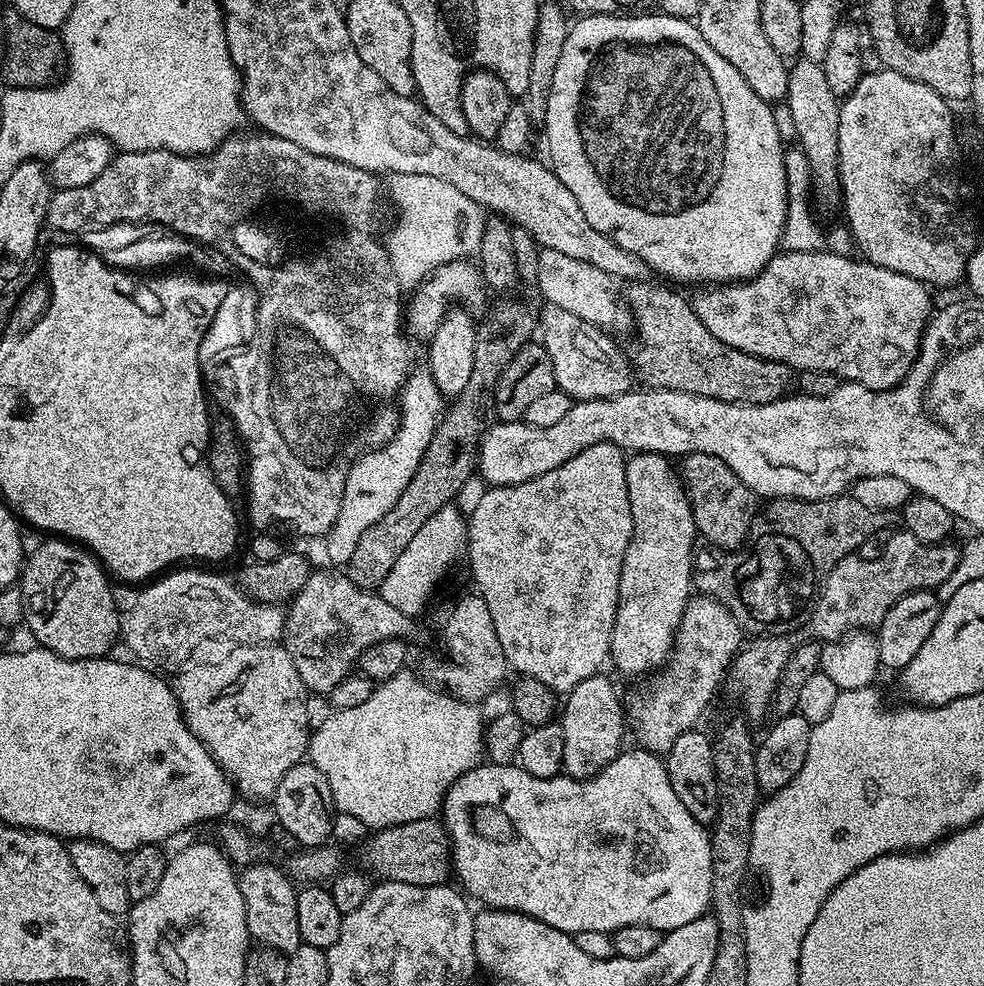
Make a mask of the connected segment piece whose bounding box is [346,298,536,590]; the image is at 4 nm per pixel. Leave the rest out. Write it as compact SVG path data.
M512 298L501 299L504 301L493 306L486 320L479 321L474 342L474 370L470 370L470 382L466 382L466 387L447 405L444 415L440 417L440 425L434 430L434 438L430 438L430 446L426 446L426 454L422 454L422 462L414 478L410 478L406 490L402 490L398 502L394 502L392 509L381 520L374 522L374 526L366 526L366 530L362 530L362 538L358 538L358 546L354 546L354 554L350 554L346 562L346 574L350 582L354 582L358 587L379 589L386 574L394 570L394 562L402 558L402 550L410 546L410 538L414 538L414 534L422 530L422 526L426 524L426 518L430 518L438 510L449 507L455 501L452 499L463 490L464 483L477 471L480 438L486 431L486 425L491 426L498 420L494 402L496 380L502 374L506 362L510 362L510 358L514 358L514 354L521 346L529 343L534 336L535 313L522 303L508 299Z

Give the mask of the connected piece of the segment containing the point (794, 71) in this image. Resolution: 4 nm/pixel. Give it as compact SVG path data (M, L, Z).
M800 58L789 67L786 103L797 131L795 143L803 149L810 162L811 195L817 205L820 203L824 208L832 208L836 204L837 207L842 200L838 166L838 118L841 101L826 82L823 64Z

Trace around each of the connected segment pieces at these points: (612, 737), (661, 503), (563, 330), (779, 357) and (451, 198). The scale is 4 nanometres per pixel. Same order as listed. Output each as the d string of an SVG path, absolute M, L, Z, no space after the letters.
M604 674L586 678L586 682L578 682L578 686L566 693L558 723L562 728L562 772L576 780L588 780L601 772L610 762L614 762L616 755L625 747L626 708L622 700L620 704L615 686Z
M638 452L629 455L626 460L626 490L630 494L632 537L626 550L626 558L622 562L622 574L618 582L618 610L614 618L610 660L611 663L616 663L616 668L622 675L643 677L663 668L668 655L672 653L676 627L680 624L694 588L692 556L698 544L698 533L688 494L669 457L660 452Z
M544 306L541 312L539 310L538 340L550 358L550 366L554 366L557 389L571 396L573 401L610 398L633 387L634 372L629 357L616 349L612 341L615 339L578 318L578 314L570 314L570 310L551 306Z
M780 250L772 257L772 261L752 279L701 287L699 290L693 291L696 293L691 293L690 303L694 314L698 314L702 326L706 326L706 330L710 330L710 334L714 334L714 338L718 338L718 342L726 342L726 346L734 346L734 350L754 354L763 360L782 362L800 374L829 372L837 376L841 382L861 384L870 390L886 390L900 384L902 378L906 378L910 366L920 353L920 340L924 336L924 329L927 328L930 317L933 315L934 307L932 308L932 300L928 297L929 289L921 280L915 280L906 274L898 274L894 270L886 270L877 264L869 264L863 258L851 260L850 257L851 255L831 250L813 250L810 252L785 252Z
M395 173L387 177L388 180L388 196L396 203L396 229L389 234L386 239L386 247L388 249L388 261L392 264L392 271L396 274L396 280L402 286L419 286L432 275L432 272L438 266L449 264L452 260L461 259L461 257L468 258L473 254L479 253L480 243L482 242L482 234L484 233L484 221L486 219L485 209L481 208L479 204L474 203L470 198L466 198L462 194L462 190L458 190L455 186L450 186L450 182L442 182L442 178L434 178L430 174L400 174Z

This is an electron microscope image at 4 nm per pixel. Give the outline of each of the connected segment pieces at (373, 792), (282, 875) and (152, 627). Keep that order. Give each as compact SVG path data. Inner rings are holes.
M405 670L394 678L379 681L366 702L350 710L333 711L332 716L311 729L308 737L307 759L326 774L335 811L354 814L368 830L435 817L449 786L481 763L485 755L486 720L480 717L480 708L431 683L423 684L410 672Z
M253 862L239 873L238 879L242 898L246 906L246 926L249 937L264 948L274 948L279 952L293 952L300 945L298 930L297 885L283 867L275 868L265 862Z
M196 566L185 567L188 568L185 572L169 571L155 582L141 587L144 589L137 594L136 601L129 606L128 612L126 608L121 615L119 639L137 656L133 656L137 661L148 666L155 666L157 669L176 670L187 665L193 659L191 656L207 640L221 640L222 643L228 644L227 646L268 646L283 637L286 612L279 603L254 600L233 581L232 585L230 581L223 580L222 577L215 576L212 572L199 572L198 569L192 567Z

